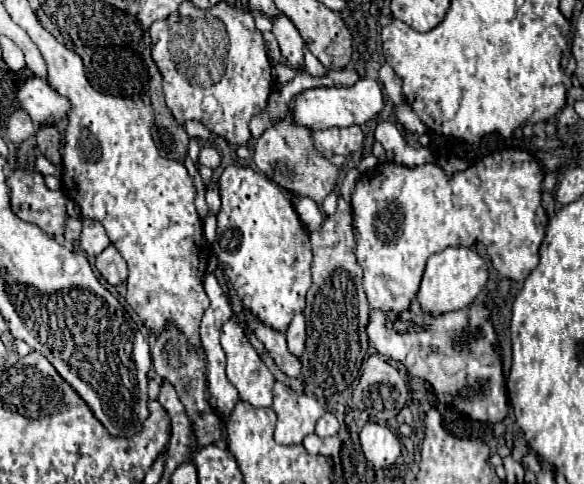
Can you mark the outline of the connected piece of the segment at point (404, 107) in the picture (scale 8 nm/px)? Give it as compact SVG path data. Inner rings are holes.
M406 102L395 108L395 115L397 122L402 124L403 128L408 132L422 135L428 131L427 127Z

